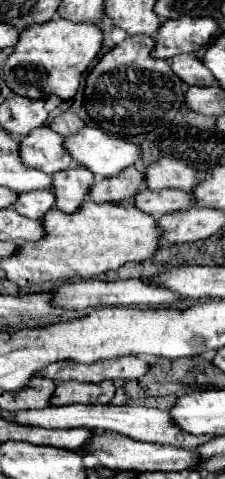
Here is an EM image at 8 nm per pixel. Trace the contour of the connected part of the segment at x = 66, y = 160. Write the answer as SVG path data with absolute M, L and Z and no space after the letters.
M38 127L20 143L20 157L30 167L40 167L54 175L76 165L64 147L64 137L50 127Z

